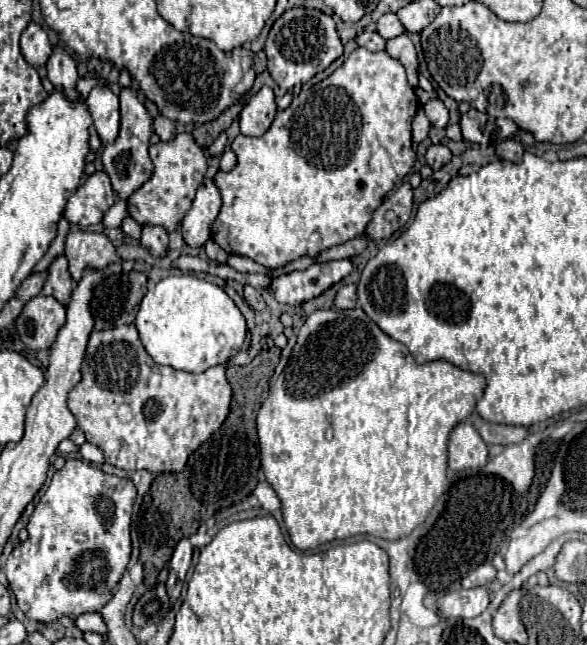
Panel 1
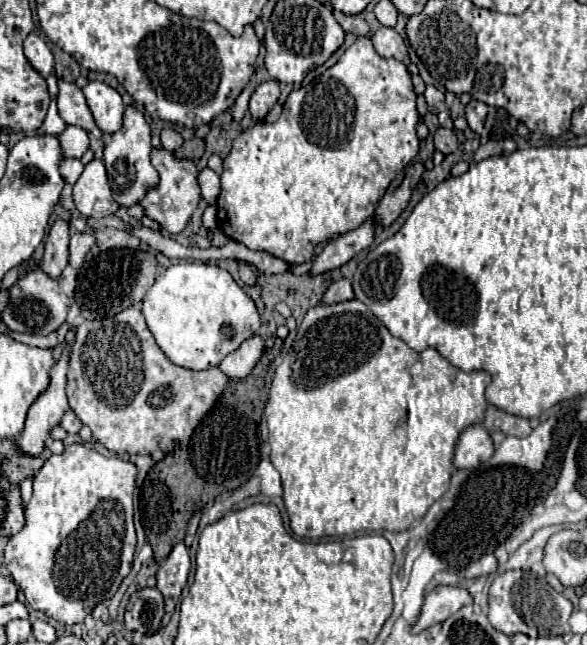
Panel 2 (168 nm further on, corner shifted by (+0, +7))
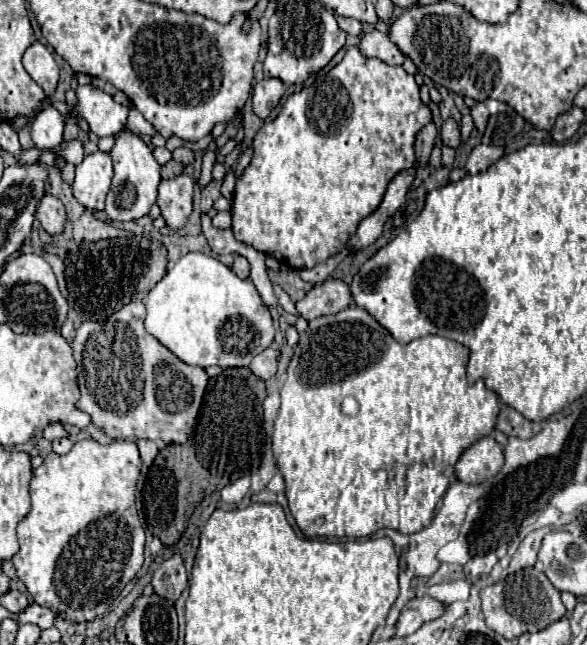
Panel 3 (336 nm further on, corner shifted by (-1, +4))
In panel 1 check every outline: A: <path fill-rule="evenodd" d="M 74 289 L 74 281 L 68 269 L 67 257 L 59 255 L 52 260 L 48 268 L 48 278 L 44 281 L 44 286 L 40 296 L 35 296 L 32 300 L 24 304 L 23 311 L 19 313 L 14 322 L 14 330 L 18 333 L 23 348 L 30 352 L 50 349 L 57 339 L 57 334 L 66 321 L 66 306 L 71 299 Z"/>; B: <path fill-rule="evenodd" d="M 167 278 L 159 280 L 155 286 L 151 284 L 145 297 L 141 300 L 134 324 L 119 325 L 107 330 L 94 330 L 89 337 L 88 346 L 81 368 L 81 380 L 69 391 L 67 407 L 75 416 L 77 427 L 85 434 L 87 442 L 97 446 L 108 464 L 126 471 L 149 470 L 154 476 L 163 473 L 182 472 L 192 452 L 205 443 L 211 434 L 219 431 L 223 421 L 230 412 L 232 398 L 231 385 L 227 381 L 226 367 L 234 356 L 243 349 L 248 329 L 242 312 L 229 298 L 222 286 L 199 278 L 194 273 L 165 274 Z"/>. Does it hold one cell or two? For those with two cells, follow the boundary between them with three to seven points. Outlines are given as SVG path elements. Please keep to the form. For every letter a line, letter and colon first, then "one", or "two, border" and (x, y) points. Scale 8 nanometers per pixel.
A: two, border (41, 295), (50, 295), (65, 307)
B: two, border (134, 322), (142, 346), (156, 363), (193, 373), (215, 365), (226, 366)

